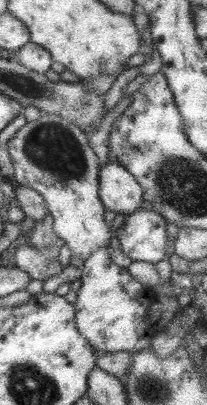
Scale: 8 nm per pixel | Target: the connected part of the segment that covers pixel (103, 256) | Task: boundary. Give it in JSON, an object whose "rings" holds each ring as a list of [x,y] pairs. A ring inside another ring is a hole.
{"rings":[[[103,246],[84,260],[81,287],[75,302],[77,330],[99,352],[139,352],[152,348],[151,340],[161,329],[148,324],[149,306],[157,302],[152,287],[145,286],[131,276],[126,268],[115,264],[114,251]]]}

